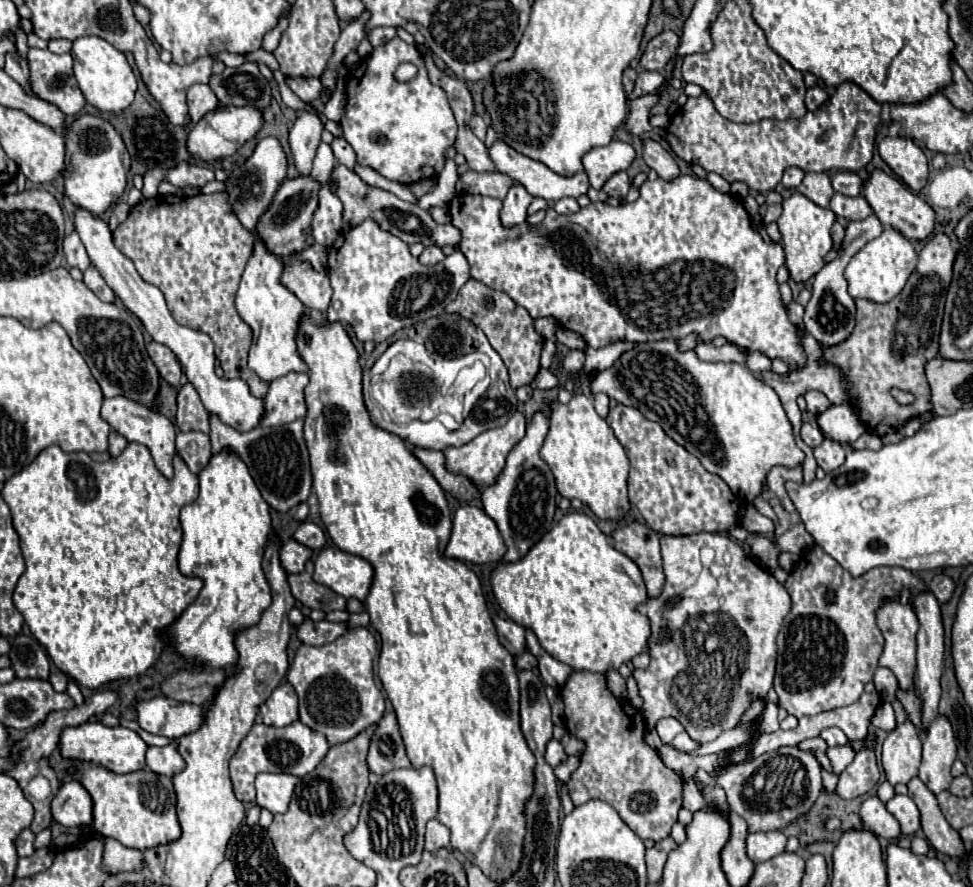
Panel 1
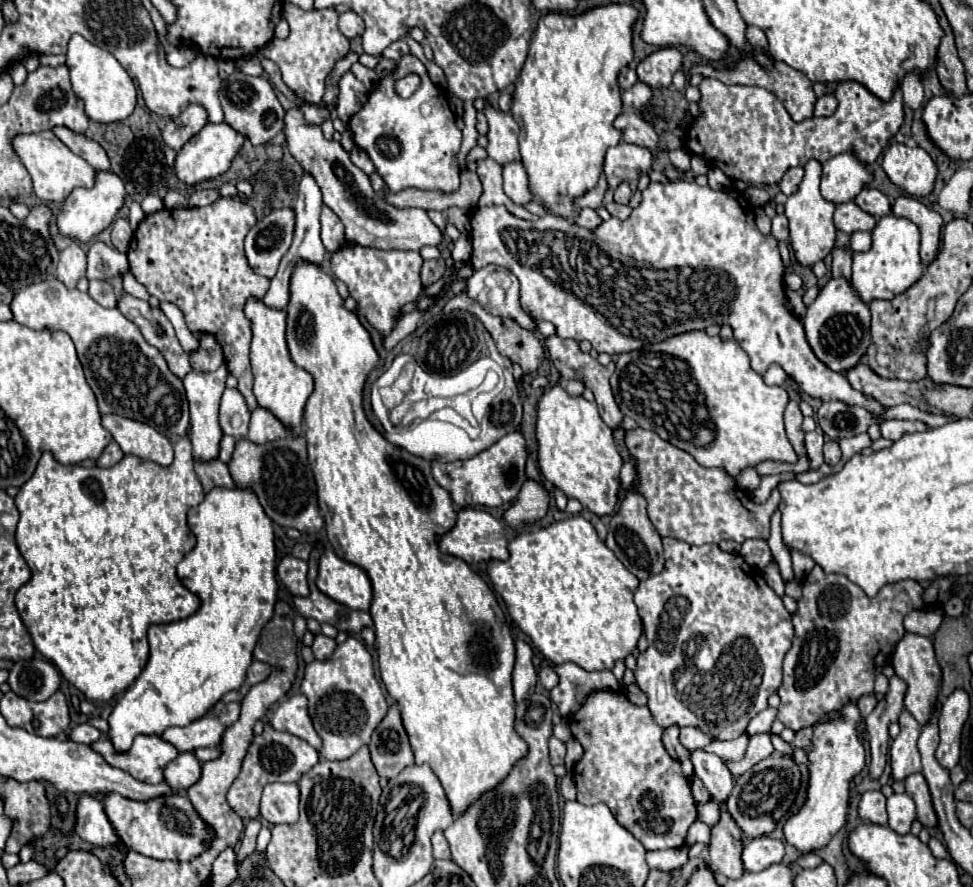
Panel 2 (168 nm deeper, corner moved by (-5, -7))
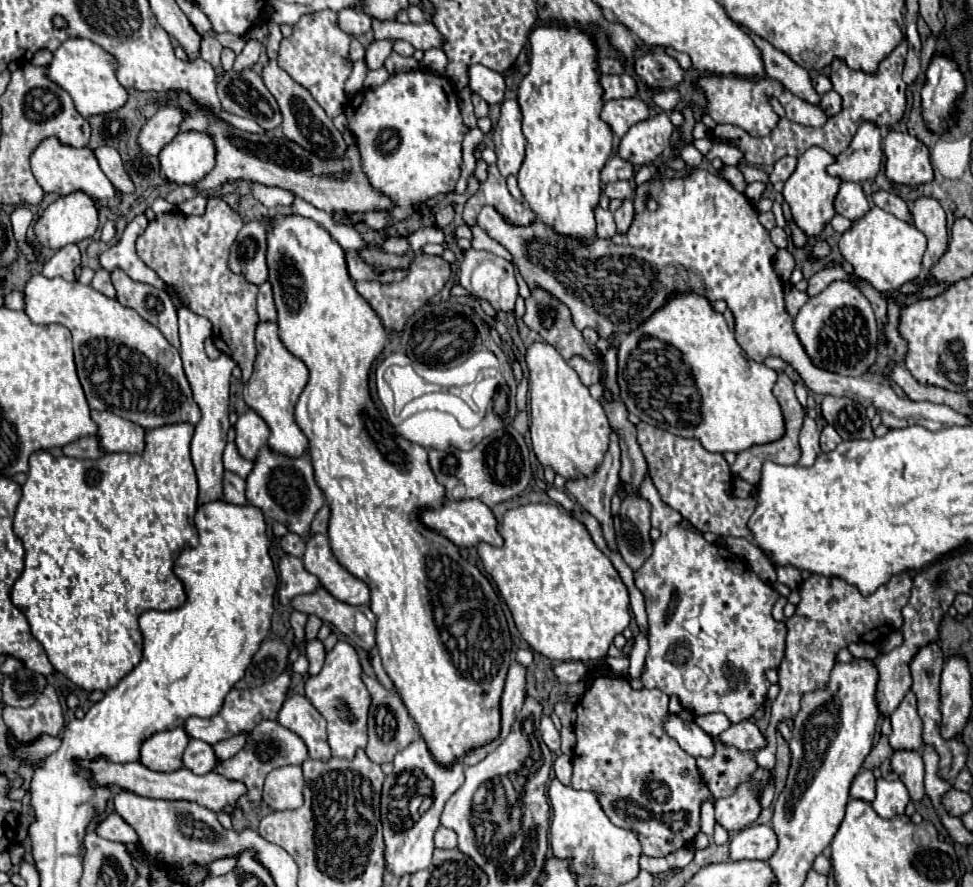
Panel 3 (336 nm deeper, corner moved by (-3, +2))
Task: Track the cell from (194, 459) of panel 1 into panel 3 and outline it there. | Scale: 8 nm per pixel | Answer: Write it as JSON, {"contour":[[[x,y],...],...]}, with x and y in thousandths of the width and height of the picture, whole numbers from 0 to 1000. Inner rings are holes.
{"contour":[[[229,533],[229,563],[242,569],[252,569],[252,542],[244,533]]]}

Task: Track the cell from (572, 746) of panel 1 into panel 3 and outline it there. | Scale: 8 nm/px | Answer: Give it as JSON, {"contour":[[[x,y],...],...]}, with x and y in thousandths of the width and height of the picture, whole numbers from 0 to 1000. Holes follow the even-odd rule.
{"contour":[[[577,822],[577,849],[581,851],[587,851],[589,849],[589,842],[591,842],[591,826],[589,822]]]}

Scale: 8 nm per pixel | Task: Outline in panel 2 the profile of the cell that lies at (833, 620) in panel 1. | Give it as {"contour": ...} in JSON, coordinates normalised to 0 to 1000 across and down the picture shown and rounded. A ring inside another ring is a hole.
{"contour":[[[842,638],[825,654],[825,674],[819,679],[819,690],[815,692],[817,719],[805,744],[805,771],[801,776],[803,796],[799,812],[821,825],[823,821],[836,818],[844,807],[864,798],[873,789],[881,794],[887,782],[897,780],[899,762],[916,744],[920,728],[930,715],[928,697],[936,688],[949,685],[949,661],[940,654],[928,654],[908,661],[899,674],[891,674],[883,661],[866,652],[864,647],[846,647]]]}

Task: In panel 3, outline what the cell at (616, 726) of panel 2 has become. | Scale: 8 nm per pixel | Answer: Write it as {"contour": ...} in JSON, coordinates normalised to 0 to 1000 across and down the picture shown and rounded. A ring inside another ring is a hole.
{"contour":[[[614,763],[591,795],[591,853],[589,853],[589,890],[609,892],[628,928],[657,939],[661,964],[681,966],[712,948],[718,939],[718,910],[723,901],[731,901],[727,885],[716,871],[714,856],[708,853],[692,831],[683,826],[683,804],[688,786],[677,777],[649,777],[640,763]]]}

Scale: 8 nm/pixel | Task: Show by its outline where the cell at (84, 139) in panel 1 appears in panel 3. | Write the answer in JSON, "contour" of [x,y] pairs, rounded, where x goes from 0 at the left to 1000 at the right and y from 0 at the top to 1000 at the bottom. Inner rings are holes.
{"contour":[[[71,218],[67,222],[61,222],[59,227],[54,227],[44,242],[40,245],[38,254],[36,254],[36,265],[38,272],[42,274],[42,278],[52,278],[52,281],[63,281],[71,274],[81,274],[89,267],[94,267],[100,260],[102,254],[102,233],[96,227],[96,222],[91,222],[89,218]]]}

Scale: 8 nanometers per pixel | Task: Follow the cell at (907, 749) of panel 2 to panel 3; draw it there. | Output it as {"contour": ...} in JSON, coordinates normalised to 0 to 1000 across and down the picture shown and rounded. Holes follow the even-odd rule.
{"contour":[[[936,779],[916,804],[916,815],[918,815],[918,826],[914,829],[914,840],[918,842],[918,847],[922,844],[945,847],[949,842],[949,831],[947,831],[949,817],[942,806],[940,784]]]}

